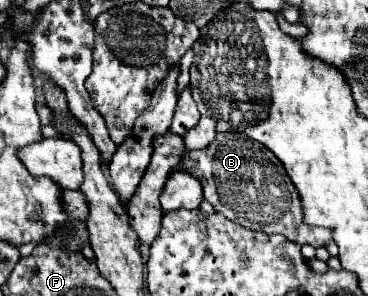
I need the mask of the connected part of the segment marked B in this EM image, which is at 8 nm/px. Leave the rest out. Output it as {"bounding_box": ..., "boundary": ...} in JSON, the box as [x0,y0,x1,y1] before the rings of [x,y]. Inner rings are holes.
{"bounding_box":[183,132,333,248],"boundary":[[[239,132],[217,134],[215,142],[211,142],[207,148],[195,150],[195,152],[189,150],[183,156],[183,168],[201,182],[205,200],[209,200],[219,214],[227,216],[229,220],[233,220],[249,230],[257,230],[257,232],[265,232],[265,234],[283,234],[287,240],[291,240],[295,244],[311,244],[313,248],[325,246],[329,240],[333,240],[331,230],[307,226],[303,222],[303,204],[299,204],[299,192],[295,190],[295,184],[291,182],[291,178],[287,178],[283,164],[263,144],[247,138],[245,134],[239,134]]]}

